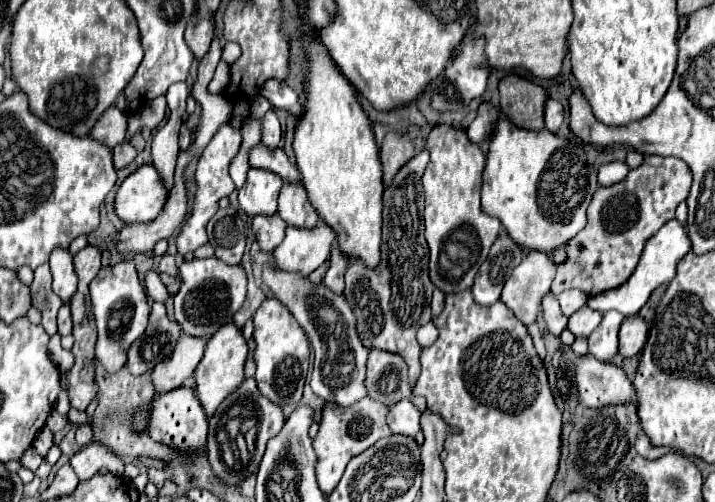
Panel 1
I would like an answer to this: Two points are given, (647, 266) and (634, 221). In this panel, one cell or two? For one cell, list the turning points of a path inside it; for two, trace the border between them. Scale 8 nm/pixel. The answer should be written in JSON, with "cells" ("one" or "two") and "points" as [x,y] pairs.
{"cells":"two","points":[[589,296],[606,293],[606,290],[613,290],[625,284],[632,277],[646,242],[666,222],[675,219]]}

